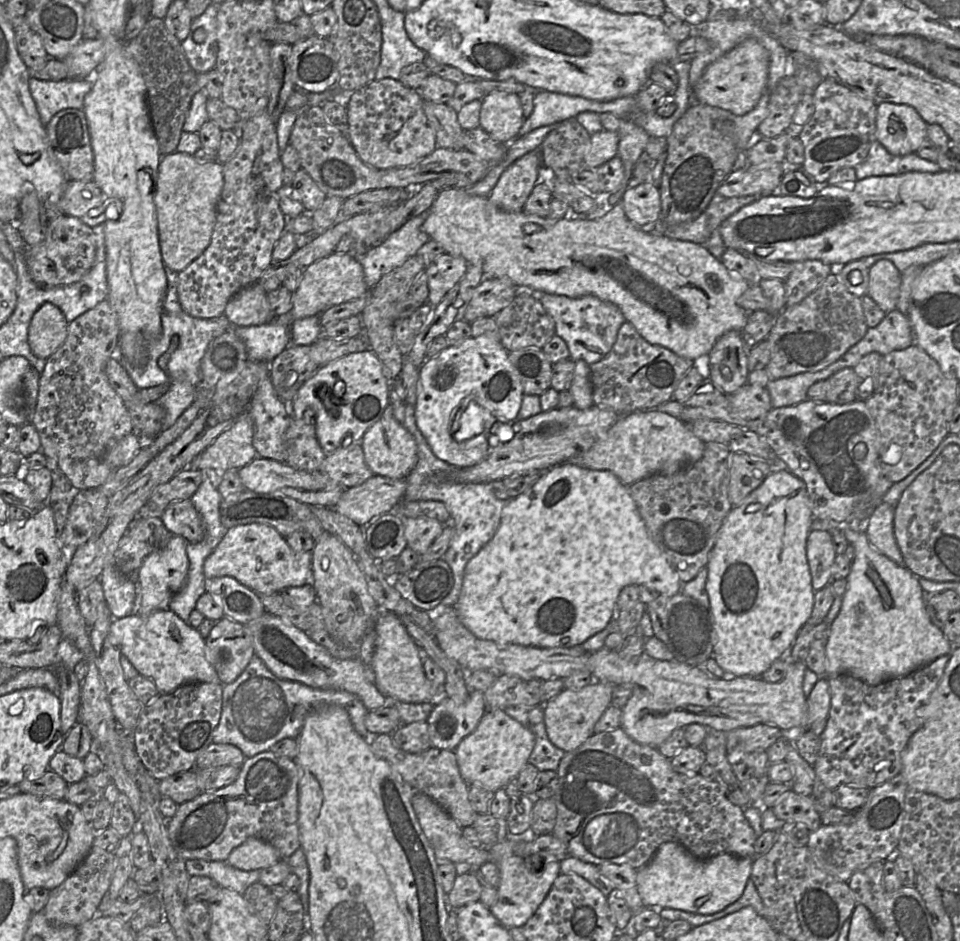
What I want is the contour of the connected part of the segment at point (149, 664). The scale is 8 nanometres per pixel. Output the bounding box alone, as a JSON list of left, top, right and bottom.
[110,609,219,695]

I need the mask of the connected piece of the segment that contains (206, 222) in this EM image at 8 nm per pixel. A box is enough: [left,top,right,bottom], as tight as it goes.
[155,151,223,273]

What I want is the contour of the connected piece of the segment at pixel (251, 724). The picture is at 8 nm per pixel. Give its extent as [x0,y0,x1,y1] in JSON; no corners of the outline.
[212,654,378,758]

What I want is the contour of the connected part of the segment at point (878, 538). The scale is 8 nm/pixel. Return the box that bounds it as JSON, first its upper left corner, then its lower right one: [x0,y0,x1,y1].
[866,501,904,565]

